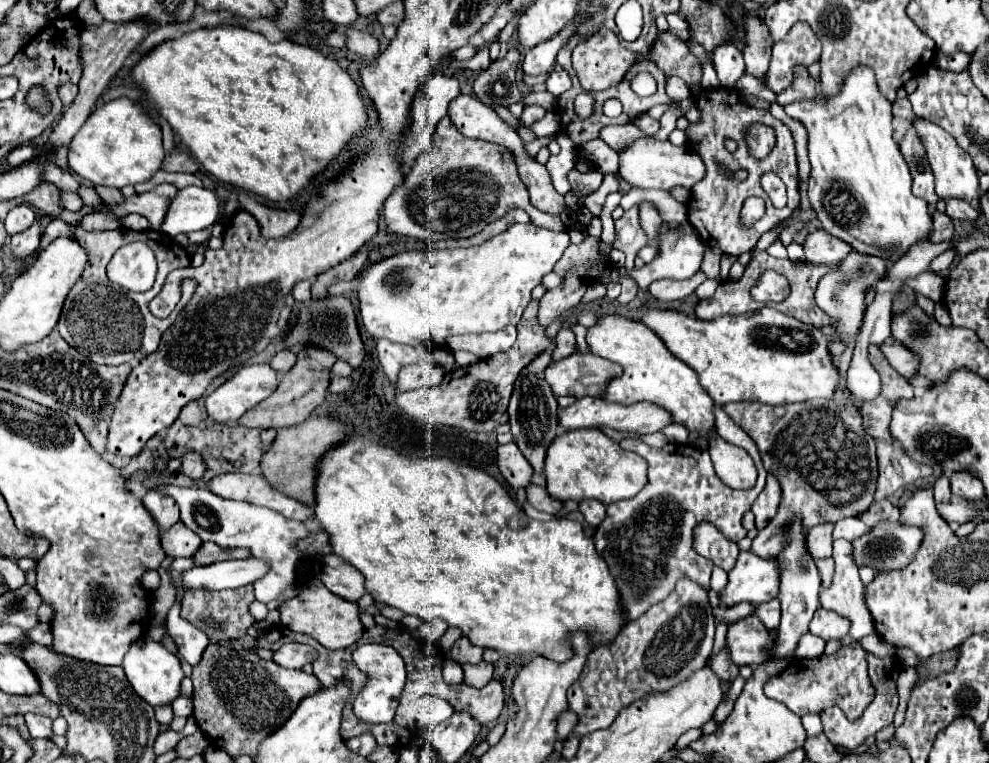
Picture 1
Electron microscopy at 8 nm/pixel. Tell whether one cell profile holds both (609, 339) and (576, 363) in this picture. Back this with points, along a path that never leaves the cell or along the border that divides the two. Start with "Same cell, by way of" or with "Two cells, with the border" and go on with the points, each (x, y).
Two cells, with the border (592, 353), (611, 362), (616, 362), (622, 368), (620, 376), (610, 379), (602, 397)

